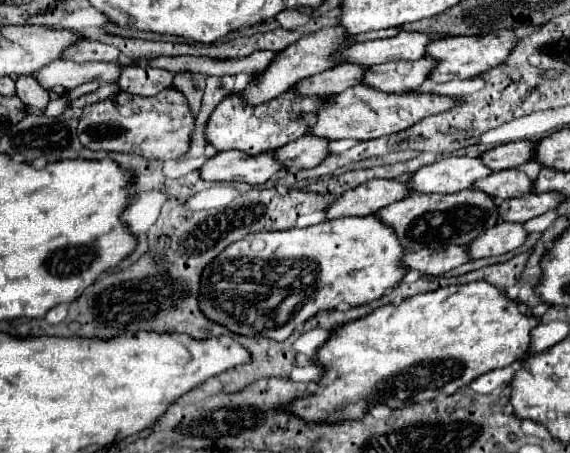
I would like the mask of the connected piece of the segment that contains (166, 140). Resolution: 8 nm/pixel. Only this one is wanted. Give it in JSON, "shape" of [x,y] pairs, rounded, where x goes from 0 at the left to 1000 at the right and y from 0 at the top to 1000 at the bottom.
{"shape":[[[289,196],[268,214],[230,205],[202,205],[191,219],[146,236],[139,263],[139,311],[163,333],[212,333],[237,338],[254,351],[314,351],[332,329],[332,294],[339,285],[339,254],[325,227],[321,205]]]}

